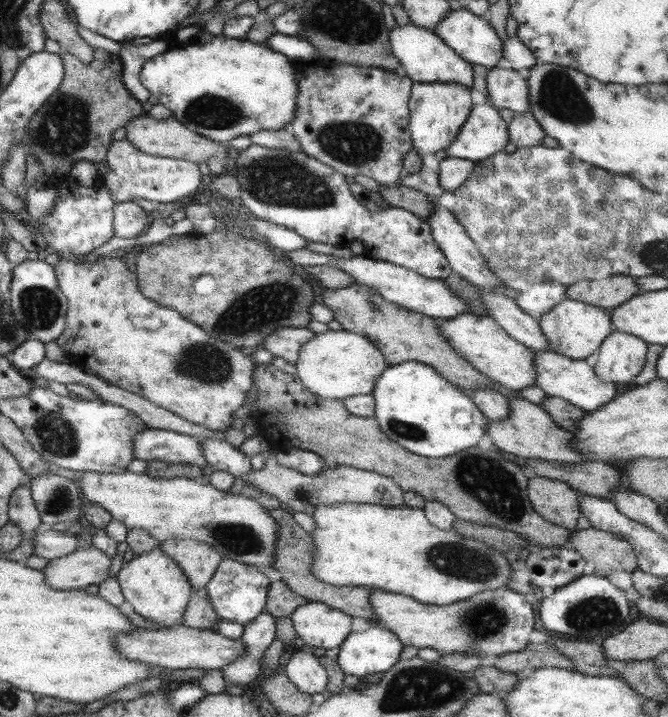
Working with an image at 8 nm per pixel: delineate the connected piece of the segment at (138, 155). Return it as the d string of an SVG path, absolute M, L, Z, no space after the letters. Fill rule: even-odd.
M127 139L112 141L107 150L107 172L103 174L103 187L111 195L113 202L129 202L135 199L150 200L156 204L175 204L179 198L183 198L194 191L200 190L202 174L197 164L184 159L161 158L157 155L144 154L131 145Z

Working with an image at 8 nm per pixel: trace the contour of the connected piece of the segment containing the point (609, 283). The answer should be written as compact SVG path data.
M613 275L598 281L579 281L566 288L564 299L589 303L601 308L617 308L639 294L630 276Z

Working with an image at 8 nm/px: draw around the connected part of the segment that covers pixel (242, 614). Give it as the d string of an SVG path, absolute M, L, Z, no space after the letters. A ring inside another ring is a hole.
M224 558L220 562L211 580L205 585L205 595L215 609L215 615L221 621L237 622L243 627L259 616L265 608L269 582L272 576L249 563L242 563L236 559Z

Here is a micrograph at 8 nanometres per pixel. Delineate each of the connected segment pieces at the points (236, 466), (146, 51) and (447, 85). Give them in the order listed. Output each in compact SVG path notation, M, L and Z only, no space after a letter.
M199 439L203 449L204 464L210 464L213 470L220 470L231 474L235 478L247 474L251 470L249 457L245 457L238 447L233 447L225 441Z
M153 40L149 44L134 47L129 41L121 44L121 50L117 54L121 59L121 78L129 94L139 98L141 102L146 101L150 94L145 86L139 83L139 70L149 58L165 52L166 48L165 41L161 40Z
M453 82L412 83L412 92L408 98L408 110L411 112L409 134L412 135L412 150L421 156L421 160L423 156L443 152L455 140L457 132L461 129L461 124L464 124L472 110L469 91L469 88L465 88L461 84L453 84Z

